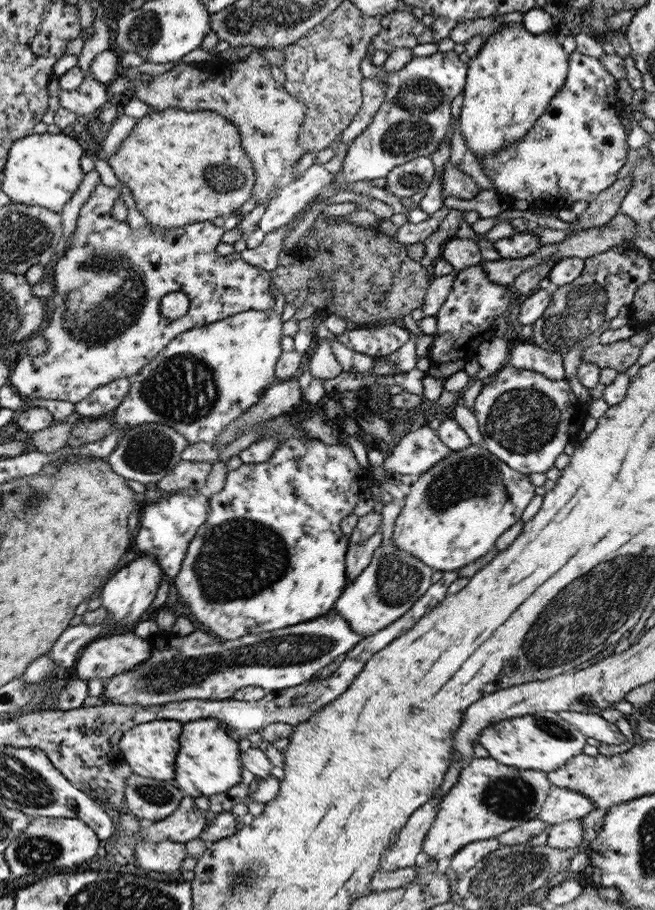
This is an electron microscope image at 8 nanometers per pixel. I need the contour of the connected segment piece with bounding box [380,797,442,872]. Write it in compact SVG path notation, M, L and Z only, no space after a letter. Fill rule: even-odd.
M432 797L426 804L420 805L398 833L398 841L389 846L382 855L380 867L384 871L395 871L418 864L422 855L424 838L432 826L442 797Z

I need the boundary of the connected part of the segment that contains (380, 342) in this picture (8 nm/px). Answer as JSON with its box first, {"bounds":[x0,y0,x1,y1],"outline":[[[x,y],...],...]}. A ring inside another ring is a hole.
{"bounds":[336,323,410,358],"outline":[[[400,323],[375,328],[353,328],[336,335],[336,339],[346,348],[372,358],[391,355],[398,348],[402,348],[410,338],[408,330]]]}

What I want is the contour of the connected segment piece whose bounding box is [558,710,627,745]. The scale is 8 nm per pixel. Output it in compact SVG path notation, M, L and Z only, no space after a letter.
M566 710L558 712L558 715L582 731L587 738L594 738L604 745L621 745L627 741L616 723L609 722L601 714Z

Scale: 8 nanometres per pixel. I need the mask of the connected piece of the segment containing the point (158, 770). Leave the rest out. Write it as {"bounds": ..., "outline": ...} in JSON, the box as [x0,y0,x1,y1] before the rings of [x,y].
{"bounds":[119,720,184,782],"outline":[[[153,720],[137,724],[123,732],[119,747],[121,756],[136,775],[173,782],[183,728],[184,724],[177,720]]]}

